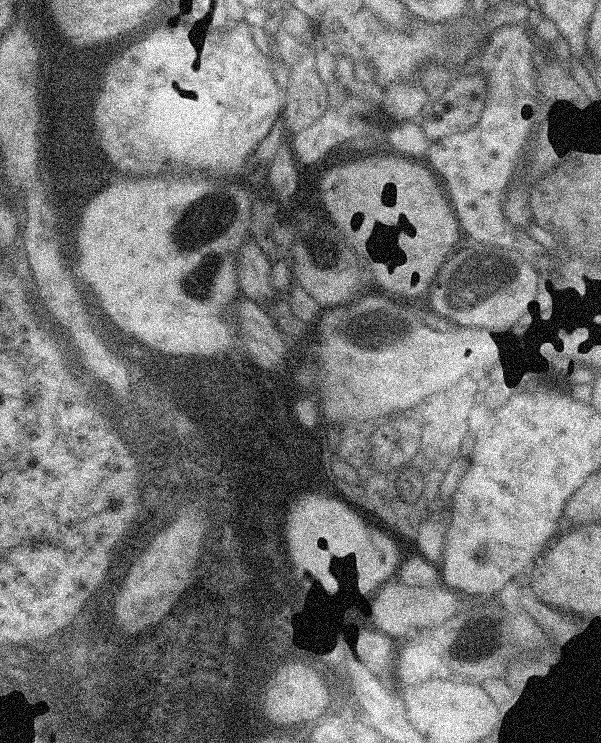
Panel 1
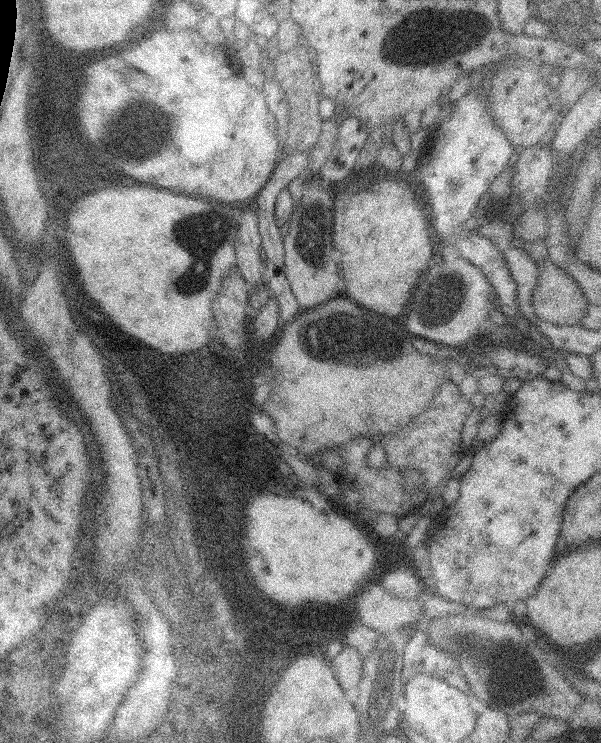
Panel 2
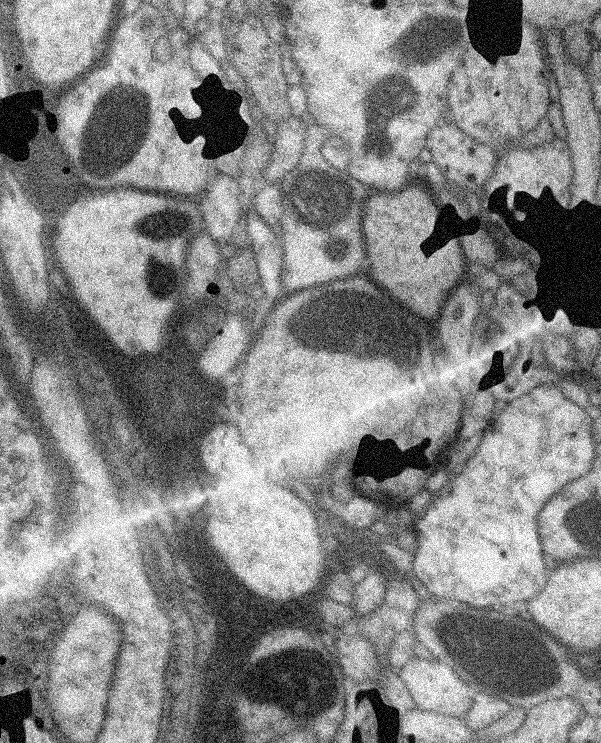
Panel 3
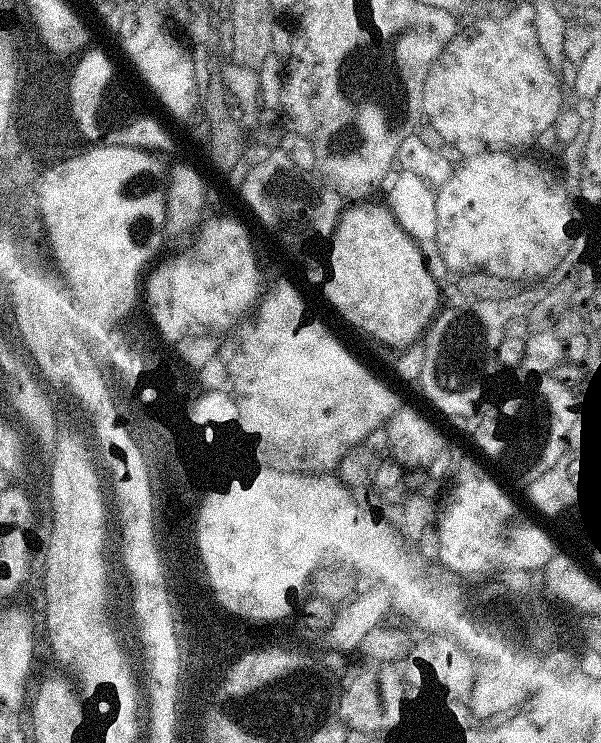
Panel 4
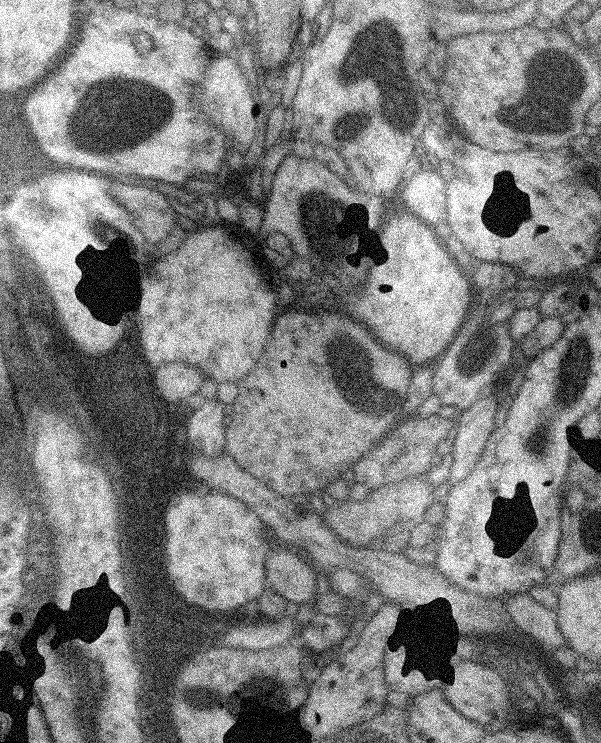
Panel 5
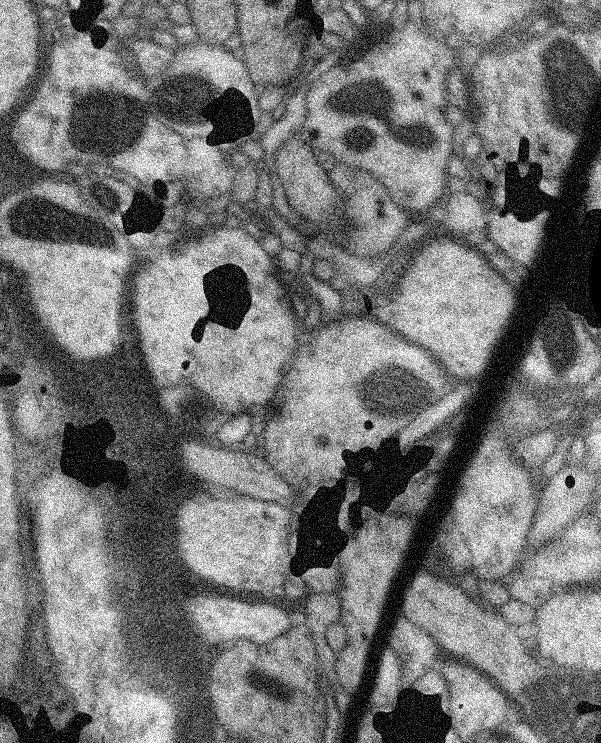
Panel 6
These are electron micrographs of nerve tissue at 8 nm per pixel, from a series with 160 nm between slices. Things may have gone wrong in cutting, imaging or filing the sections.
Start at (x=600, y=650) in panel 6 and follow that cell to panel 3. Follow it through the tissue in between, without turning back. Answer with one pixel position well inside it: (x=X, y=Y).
(x=587, y=603)

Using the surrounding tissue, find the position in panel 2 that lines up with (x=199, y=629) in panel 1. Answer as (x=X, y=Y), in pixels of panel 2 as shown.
(x=211, y=655)

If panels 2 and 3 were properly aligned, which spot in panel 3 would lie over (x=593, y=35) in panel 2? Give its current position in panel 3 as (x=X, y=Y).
(x=568, y=30)

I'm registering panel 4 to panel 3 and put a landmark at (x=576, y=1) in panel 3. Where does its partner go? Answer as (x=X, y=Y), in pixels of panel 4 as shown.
(x=574, y=26)

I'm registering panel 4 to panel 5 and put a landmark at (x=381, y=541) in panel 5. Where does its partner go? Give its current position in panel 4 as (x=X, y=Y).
(x=408, y=512)

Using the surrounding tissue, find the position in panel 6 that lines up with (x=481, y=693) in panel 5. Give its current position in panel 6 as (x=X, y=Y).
(x=448, y=704)

